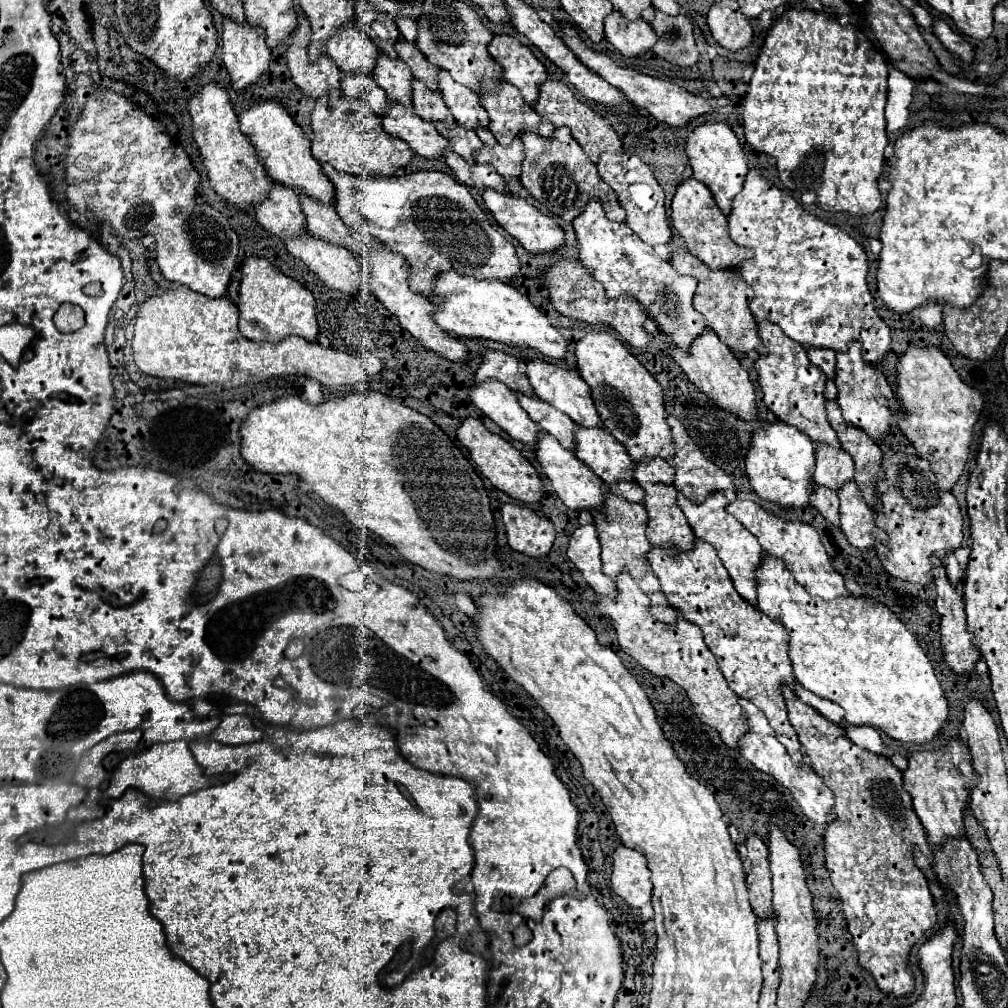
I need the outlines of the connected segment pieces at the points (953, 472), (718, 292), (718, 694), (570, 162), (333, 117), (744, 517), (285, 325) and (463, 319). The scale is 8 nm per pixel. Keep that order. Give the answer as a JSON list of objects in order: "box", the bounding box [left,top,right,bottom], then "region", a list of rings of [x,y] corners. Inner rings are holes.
[{"box":[896,347,984,491],"region":[[[912,347],[900,357],[896,393],[902,403],[896,425],[916,449],[918,457],[930,461],[930,469],[936,473],[940,487],[952,491],[970,455],[972,429],[984,407],[982,395],[960,379],[948,357],[936,347]]]},{"box":[670,251,760,353],"region":[[[676,251],[674,257],[670,259],[670,265],[684,275],[692,275],[698,281],[698,289],[694,295],[694,307],[706,317],[708,327],[720,337],[720,341],[732,351],[732,353],[750,353],[760,349],[760,335],[758,327],[754,321],[754,315],[750,311],[750,301],[752,301],[752,289],[748,289],[746,283],[738,277],[734,271],[708,271],[708,267],[702,265],[694,255],[686,251]],[[740,281],[740,287],[736,287]]]},{"box":[598,573,748,749],"region":[[[620,573],[616,577],[618,585],[618,597],[616,601],[608,597],[600,597],[598,609],[604,613],[604,617],[614,625],[618,633],[618,643],[624,653],[628,653],[632,659],[636,659],[644,669],[648,669],[656,677],[668,677],[678,687],[682,687],[696,709],[696,717],[708,725],[710,729],[718,731],[722,743],[730,749],[740,747],[740,739],[748,733],[746,717],[742,707],[738,705],[736,693],[728,687],[724,681],[724,675],[720,673],[716,659],[712,657],[710,649],[704,643],[704,637],[700,629],[692,623],[688,623],[682,613],[678,611],[678,623],[676,625],[664,625],[656,621],[648,613],[648,597],[644,591],[634,583],[634,579],[628,573]]]},{"box":[520,127,626,223],"region":[[[568,127],[556,129],[556,135],[552,139],[544,139],[536,133],[522,133],[520,139],[524,143],[524,155],[526,155],[522,163],[520,181],[546,211],[572,223],[574,217],[580,215],[580,209],[588,205],[588,201],[600,199],[606,217],[610,221],[622,223],[626,219],[626,213],[616,199],[616,193],[608,189],[608,185],[598,177],[596,165],[588,159],[584,149],[580,149],[580,145],[574,141]]]},{"box":[312,97,412,177],"region":[[[320,97],[312,111],[312,157],[320,163],[330,163],[336,171],[362,177],[388,177],[404,169],[412,159],[412,151],[402,139],[384,133],[380,117],[376,117],[362,101],[340,97],[338,101],[328,101]]]},{"box":[726,501,850,599],"region":[[[734,501],[726,507],[726,511],[730,515],[734,515],[758,539],[758,543],[762,545],[766,555],[772,555],[772,557],[788,563],[796,581],[800,585],[804,585],[812,597],[836,599],[842,595],[850,595],[848,589],[844,587],[844,577],[830,565],[826,549],[824,549],[820,535],[816,533],[814,527],[810,527],[808,523],[802,523],[802,521],[786,523],[786,521],[770,515],[768,511],[764,511],[754,501]]]},{"box":[240,257,318,341],"region":[[[250,257],[242,265],[240,283],[240,331],[252,341],[282,341],[284,337],[298,335],[306,341],[316,341],[318,323],[314,313],[314,295],[298,281],[280,273],[268,259]]]},{"box":[430,271,568,361],"region":[[[448,271],[436,277],[434,295],[430,301],[434,301],[438,307],[434,321],[456,337],[490,339],[510,347],[530,347],[556,361],[566,357],[568,339],[550,325],[550,321],[528,301],[526,295],[508,283],[498,279],[478,281],[474,277],[462,277],[456,271]]]}]

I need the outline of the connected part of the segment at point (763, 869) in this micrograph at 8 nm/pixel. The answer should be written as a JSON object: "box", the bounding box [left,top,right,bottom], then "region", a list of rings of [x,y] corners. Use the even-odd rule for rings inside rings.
{"box":[744,835,776,919],"region":[[[750,835],[746,841],[744,869],[746,869],[746,883],[748,883],[754,915],[758,919],[776,917],[776,913],[772,913],[772,885],[770,885],[768,847],[756,835]]]}

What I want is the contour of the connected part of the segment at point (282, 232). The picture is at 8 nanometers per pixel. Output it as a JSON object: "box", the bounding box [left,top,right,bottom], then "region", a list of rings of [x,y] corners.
{"box":[256,183,308,239],"region":[[[274,183],[272,193],[256,205],[256,221],[280,239],[302,237],[308,233],[298,193],[280,183]]]}

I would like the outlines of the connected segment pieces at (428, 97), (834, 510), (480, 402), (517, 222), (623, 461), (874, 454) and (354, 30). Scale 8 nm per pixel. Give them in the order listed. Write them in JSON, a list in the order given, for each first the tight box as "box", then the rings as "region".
[{"box":[412,79,454,125],"region":[[[414,79],[412,81],[414,85],[414,95],[412,95],[412,109],[416,111],[416,115],[420,119],[426,119],[426,121],[442,121],[446,125],[452,125],[454,123],[454,117],[452,113],[448,113],[446,105],[444,105],[444,99],[440,93],[432,93],[422,81]]]},{"box":[812,485,840,525],"region":[[[816,485],[814,487],[814,495],[812,495],[812,507],[822,515],[826,517],[828,523],[832,525],[840,525],[840,511],[838,511],[838,493],[832,491],[832,489],[826,489],[826,487],[820,487]]]},{"box":[470,381,540,449],"region":[[[484,381],[474,383],[470,387],[472,403],[492,419],[502,431],[506,431],[512,439],[536,449],[540,427],[528,417],[528,413],[520,407],[518,397],[500,381]]]},{"box":[482,189,564,255],"region":[[[484,189],[482,193],[486,209],[492,213],[492,217],[496,219],[496,223],[510,233],[528,253],[534,255],[544,255],[544,253],[554,253],[564,245],[564,231],[562,227],[552,219],[542,215],[534,205],[530,205],[526,199],[520,199],[516,195],[500,195],[494,189]]]},{"box":[576,427,644,503],"region":[[[578,427],[576,431],[576,457],[580,461],[584,461],[584,465],[588,465],[610,489],[612,495],[624,497],[630,503],[642,503],[644,501],[644,489],[640,489],[640,485],[636,485],[636,479],[632,477],[632,459],[628,457],[624,445],[616,443],[616,439],[600,427]]]},{"box":[828,409,882,509],"region":[[[840,409],[828,411],[828,423],[832,425],[832,429],[836,429],[842,449],[852,457],[852,461],[856,465],[854,481],[860,487],[860,491],[864,493],[866,503],[872,509],[880,509],[880,503],[876,497],[876,483],[880,477],[880,467],[882,467],[880,447],[866,433],[862,433],[862,429],[854,429],[854,427],[846,425]]]},{"box":[326,23,380,75],"region":[[[358,23],[344,27],[326,45],[326,55],[338,65],[342,73],[372,75],[376,67],[376,57],[380,55],[376,43],[372,43]]]}]

